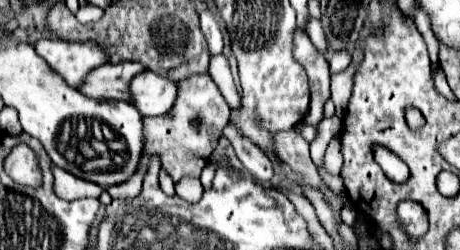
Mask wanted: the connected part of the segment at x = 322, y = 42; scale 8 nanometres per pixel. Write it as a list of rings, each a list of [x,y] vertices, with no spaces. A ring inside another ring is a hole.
[[[318,19],[308,21],[308,37],[310,37],[310,41],[314,41],[314,47],[328,59],[328,53],[330,53],[328,51],[328,41],[326,41],[326,33],[324,33]]]

